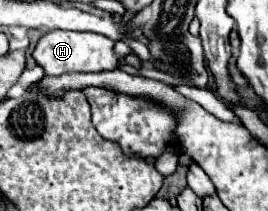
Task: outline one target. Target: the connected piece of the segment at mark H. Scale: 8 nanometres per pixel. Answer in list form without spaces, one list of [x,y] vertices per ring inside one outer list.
[[[49,31],[45,33],[35,51],[33,59],[43,67],[45,75],[63,75],[73,71],[113,71],[117,69],[119,57],[113,53],[113,41],[97,33],[77,33],[77,31]]]

